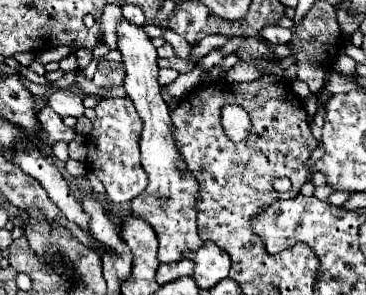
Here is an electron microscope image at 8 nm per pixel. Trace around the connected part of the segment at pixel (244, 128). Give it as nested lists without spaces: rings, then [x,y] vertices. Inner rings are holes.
[[[225,105],[221,109],[221,125],[225,129],[225,133],[233,139],[233,141],[243,141],[249,135],[251,129],[251,121],[249,115],[243,107],[239,105]]]

